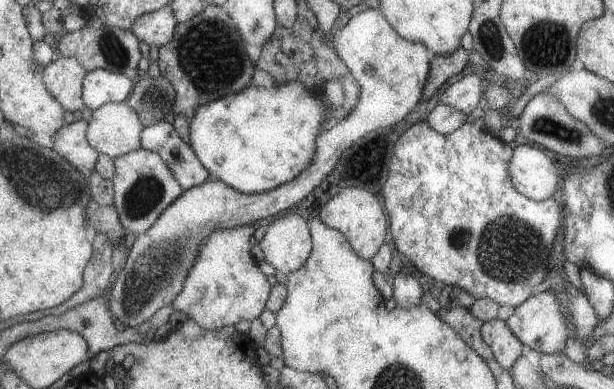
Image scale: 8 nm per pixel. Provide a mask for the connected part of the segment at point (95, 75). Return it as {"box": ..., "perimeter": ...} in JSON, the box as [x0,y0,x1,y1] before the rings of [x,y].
{"box":[83,68,132,110],"perimeter":[[[97,68],[86,71],[83,79],[83,105],[90,110],[96,110],[106,103],[124,102],[132,88],[132,82],[126,76]]]}

